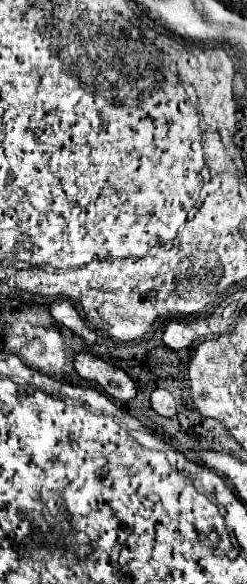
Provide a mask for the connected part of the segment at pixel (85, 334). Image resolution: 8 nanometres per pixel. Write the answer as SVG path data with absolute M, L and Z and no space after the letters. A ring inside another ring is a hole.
M56 299L52 305L50 305L50 313L52 317L62 323L64 327L68 327L70 331L74 331L78 337L82 337L86 343L94 343L96 341L96 333L90 331L84 321L80 319L78 311L74 309L74 305L68 301L68 299Z

